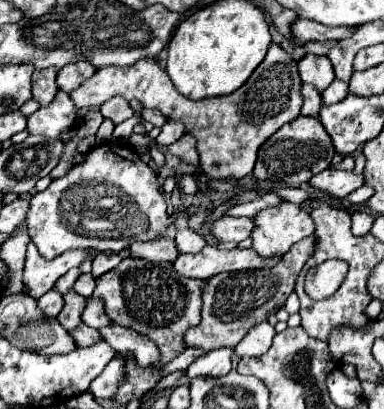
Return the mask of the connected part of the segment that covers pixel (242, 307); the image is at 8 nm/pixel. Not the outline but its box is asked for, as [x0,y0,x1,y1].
[183,235,317,351]

